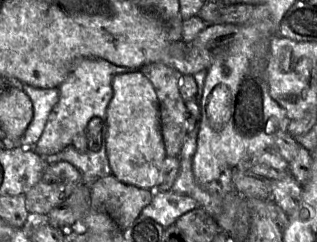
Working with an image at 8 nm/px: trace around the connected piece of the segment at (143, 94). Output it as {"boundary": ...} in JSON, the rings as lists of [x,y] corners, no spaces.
{"boundary":[[[139,70],[117,74],[112,87],[113,97],[106,112],[106,149],[112,174],[125,184],[155,191],[167,157],[156,91]]]}

